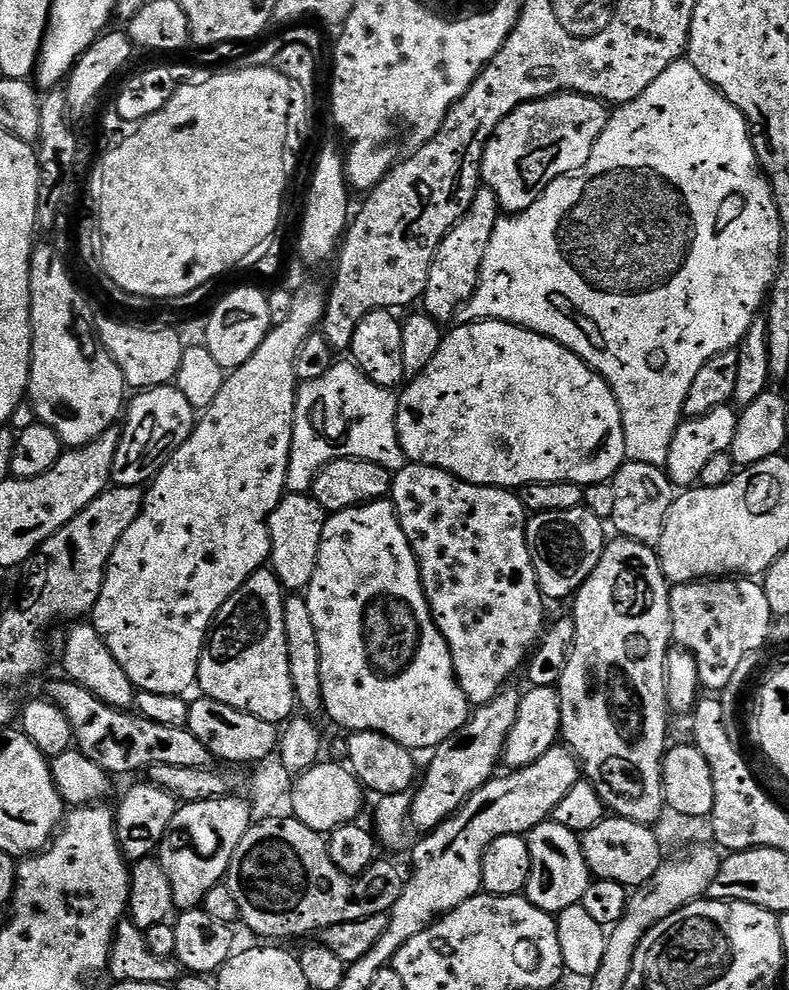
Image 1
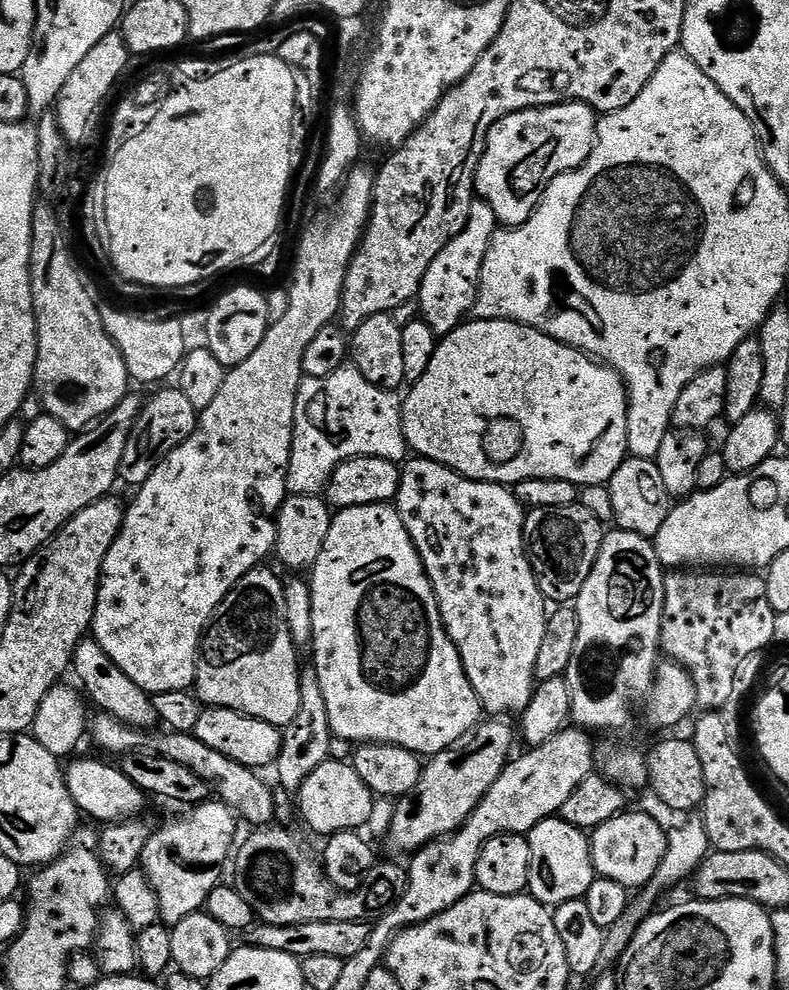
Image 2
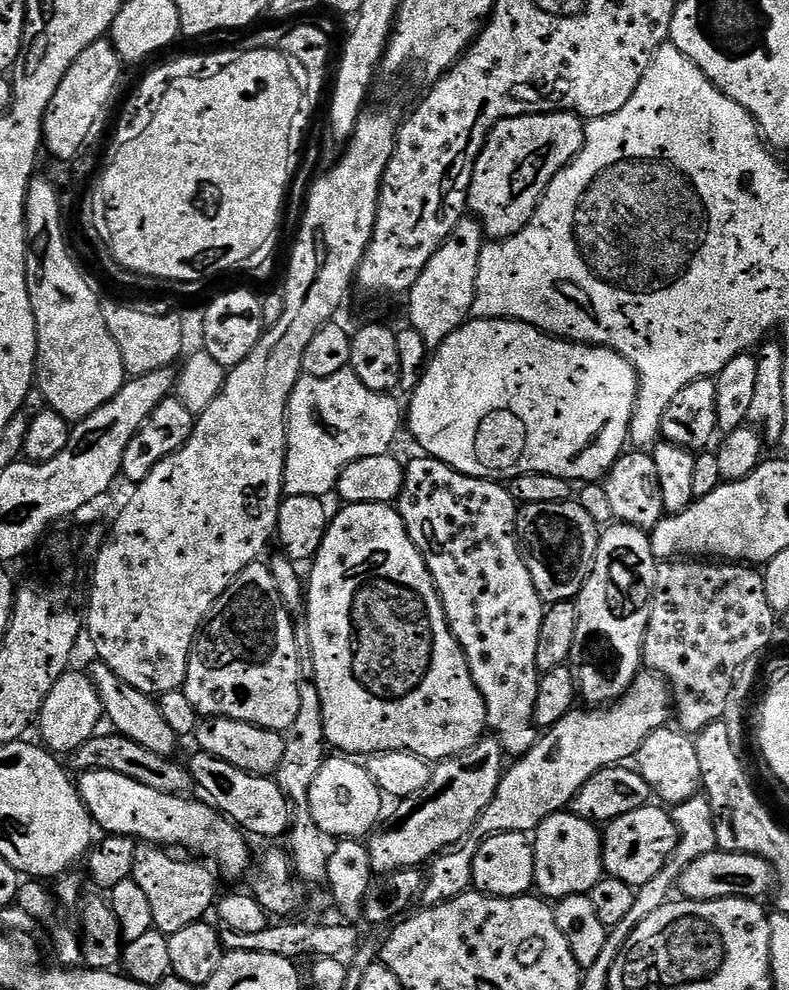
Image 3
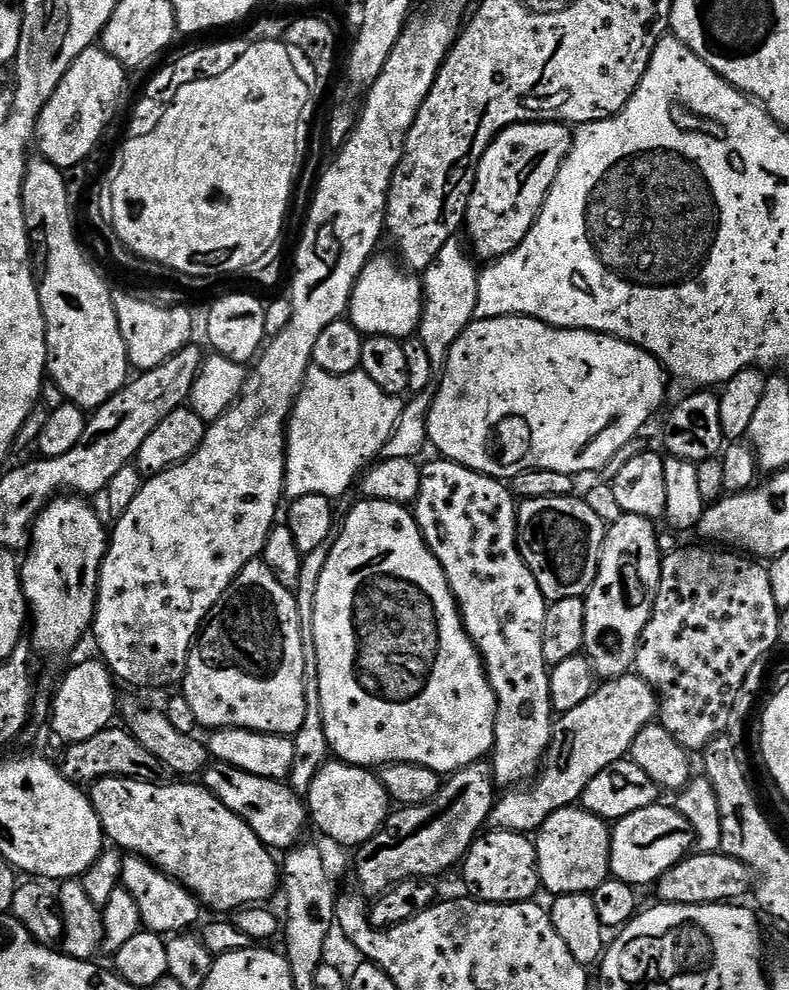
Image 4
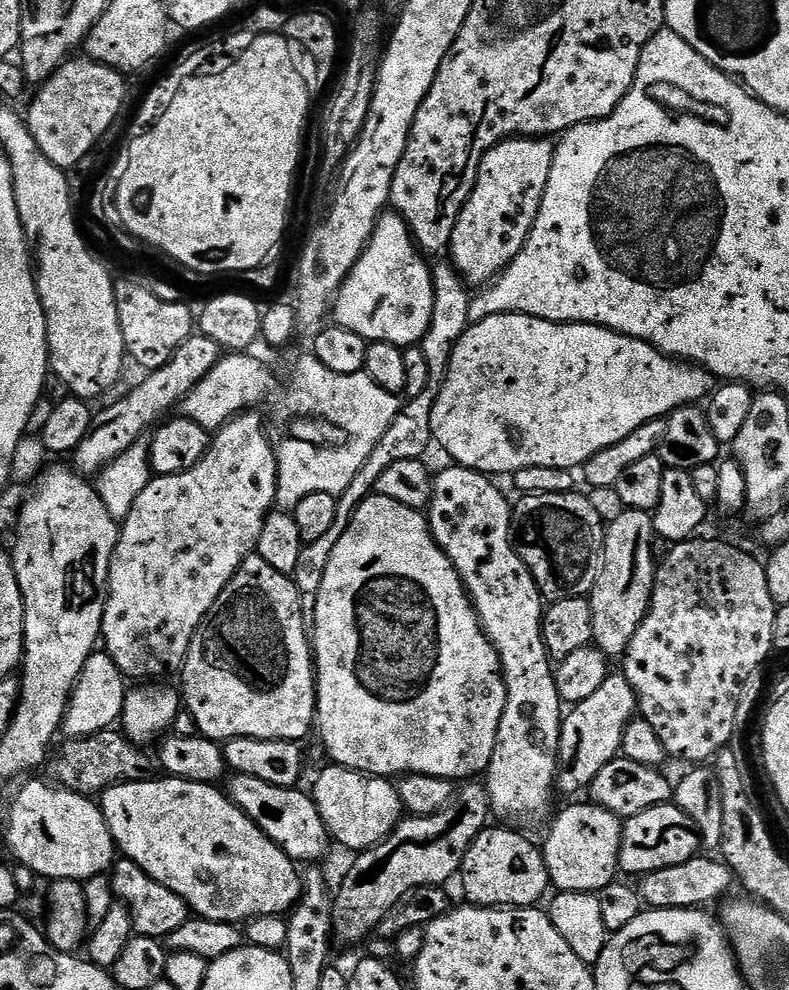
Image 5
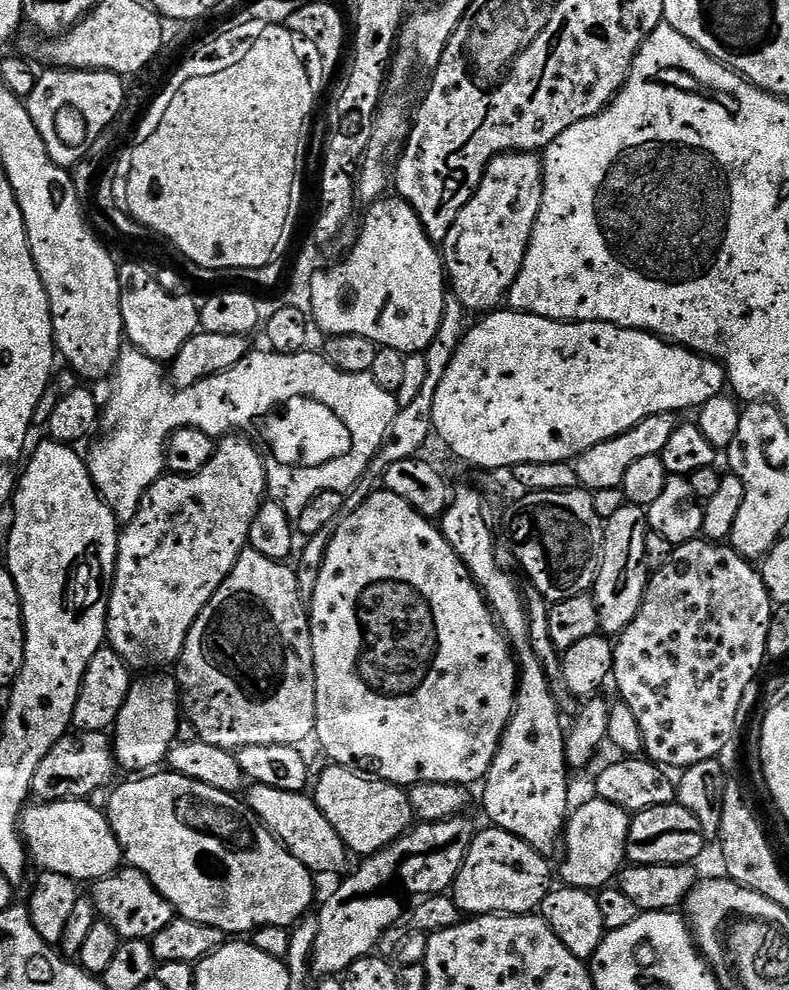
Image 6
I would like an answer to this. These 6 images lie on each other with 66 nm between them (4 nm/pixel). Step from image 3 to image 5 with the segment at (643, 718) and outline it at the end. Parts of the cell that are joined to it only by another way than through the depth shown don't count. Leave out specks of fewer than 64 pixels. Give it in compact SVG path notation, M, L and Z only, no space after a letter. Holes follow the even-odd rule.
M609 674L586 702L575 705L563 717L560 726L560 763L556 786L561 793L587 789L592 779L611 760L621 755L620 747L626 726L637 715L636 691L623 674Z

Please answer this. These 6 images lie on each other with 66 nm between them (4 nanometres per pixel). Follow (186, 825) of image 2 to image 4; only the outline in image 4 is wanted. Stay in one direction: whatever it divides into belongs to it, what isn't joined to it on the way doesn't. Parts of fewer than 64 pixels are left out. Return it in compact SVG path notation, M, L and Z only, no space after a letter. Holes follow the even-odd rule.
M125 855L120 882L126 890L130 890L134 902L138 902L140 922L147 931L161 934L184 934L195 929L192 927L196 923L197 925L201 923L200 901L179 880L172 879L161 868L154 867L145 856Z

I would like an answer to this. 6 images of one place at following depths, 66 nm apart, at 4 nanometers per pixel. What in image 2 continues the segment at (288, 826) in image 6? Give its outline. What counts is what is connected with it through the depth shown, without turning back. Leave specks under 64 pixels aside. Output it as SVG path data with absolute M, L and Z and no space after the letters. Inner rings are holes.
M100 714L97 717L97 720L93 719L90 724L90 740L102 751L123 758L134 752L147 750L162 758L170 758L170 762L178 762L186 766L186 770L194 770L194 774L198 774L198 778L208 784L220 803L228 805L243 823L245 820L246 823L252 824L248 826L268 826L275 821L272 819L276 816L276 796L272 793L271 786L260 777L263 775L210 750L210 746L206 746L206 742L202 742L193 733L164 730L161 731L161 736L152 736L147 731L131 728L113 716Z

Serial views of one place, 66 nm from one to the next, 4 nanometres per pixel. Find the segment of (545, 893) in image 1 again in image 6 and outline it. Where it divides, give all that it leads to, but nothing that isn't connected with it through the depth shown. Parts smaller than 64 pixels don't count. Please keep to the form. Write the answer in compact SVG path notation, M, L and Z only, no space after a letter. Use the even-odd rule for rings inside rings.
M591 798L580 809L569 815L562 837L564 861L558 868L565 885L570 888L599 890L607 888L619 877L628 860L628 835L632 816L625 808L614 806L599 798Z

